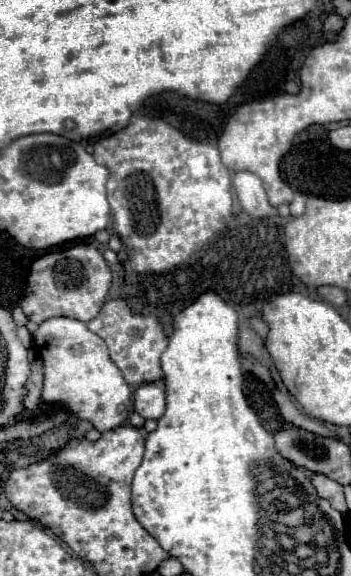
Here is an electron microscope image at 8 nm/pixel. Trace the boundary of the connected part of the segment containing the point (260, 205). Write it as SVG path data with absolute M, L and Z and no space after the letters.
M252 172L234 174L234 188L236 188L236 196L238 196L242 208L252 218L268 218L268 216L278 214L278 210L268 202L262 180L256 174L252 174Z

